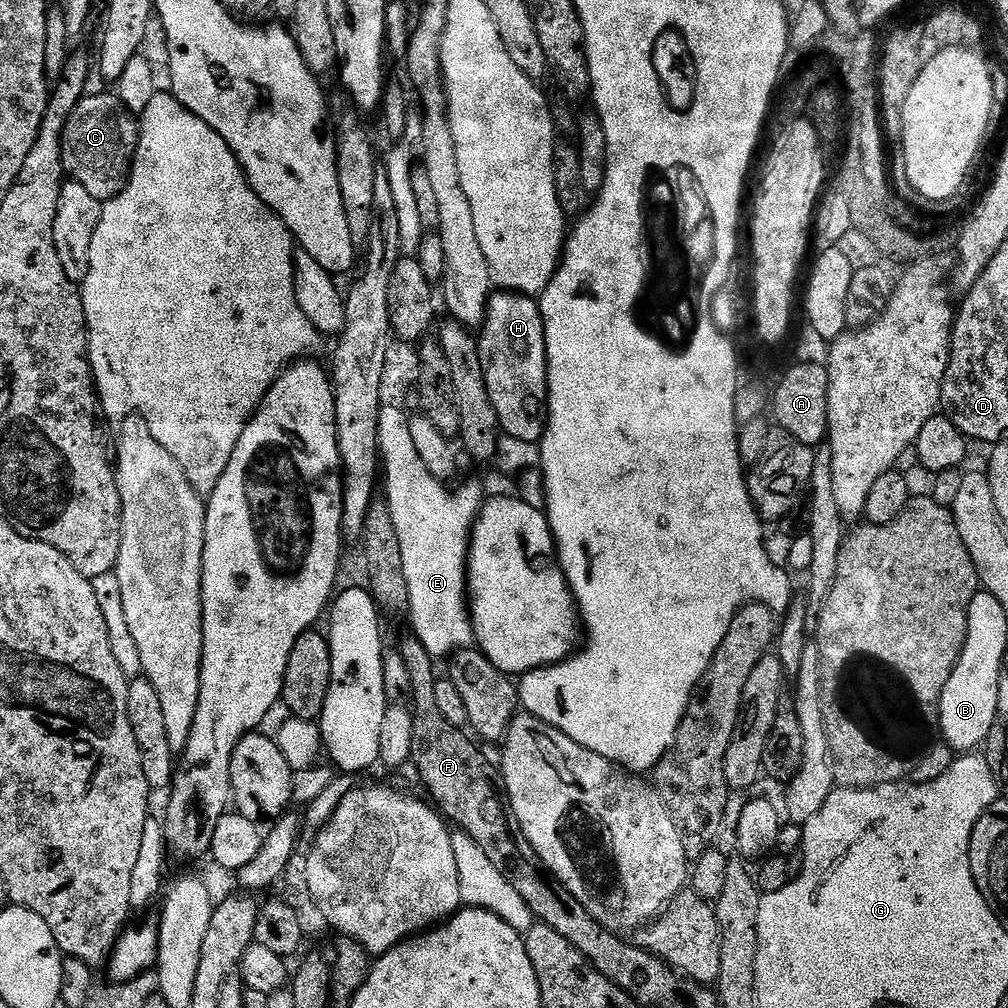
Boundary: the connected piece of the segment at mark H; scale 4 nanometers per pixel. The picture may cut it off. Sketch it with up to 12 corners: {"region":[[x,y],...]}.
{"region":[[493,291],[478,347],[501,433],[539,445],[548,355],[539,303]]}

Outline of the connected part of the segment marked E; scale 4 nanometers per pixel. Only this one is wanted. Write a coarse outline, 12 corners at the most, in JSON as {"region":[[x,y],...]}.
{"region":[[381,407],[382,496],[433,658],[473,643],[468,541],[486,493],[422,466]]}

